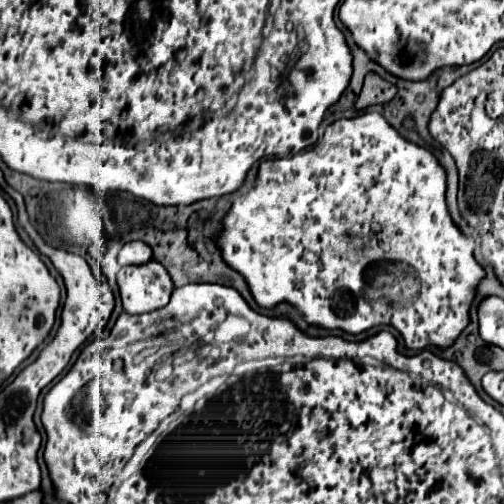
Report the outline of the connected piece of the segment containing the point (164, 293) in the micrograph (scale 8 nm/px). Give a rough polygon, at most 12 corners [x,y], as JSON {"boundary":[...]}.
{"boundary":[[155,259],[121,267],[123,309],[133,315],[165,307],[175,289]]}

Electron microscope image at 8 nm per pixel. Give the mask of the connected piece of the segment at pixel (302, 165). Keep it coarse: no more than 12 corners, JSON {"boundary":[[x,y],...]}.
{"boundary":[[381,113],[262,160],[217,241],[261,307],[447,347],[485,271]]}

